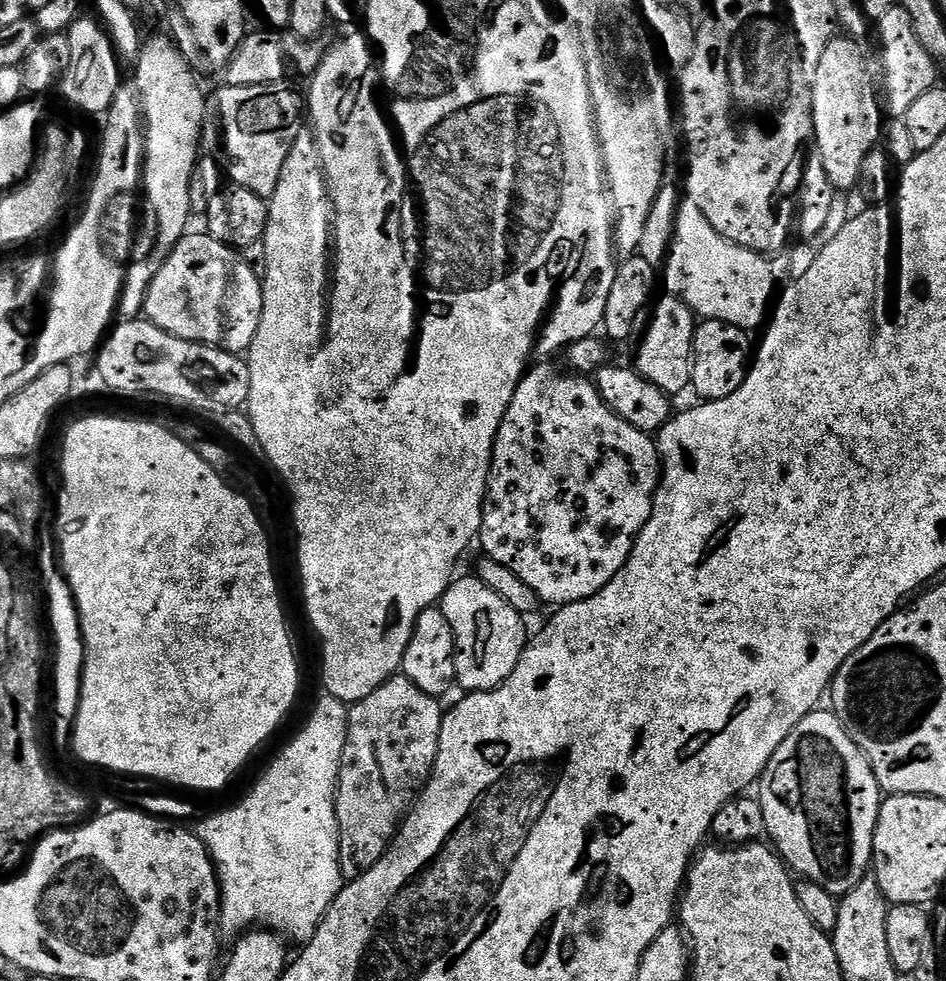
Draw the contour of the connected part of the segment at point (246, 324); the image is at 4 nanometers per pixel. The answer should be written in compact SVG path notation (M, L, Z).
M186 234L178 241L176 249L166 257L164 265L158 270L158 274L154 274L150 286L144 294L143 315L154 326L166 330L166 334L174 334L178 338L189 340L190 342L198 342L199 344L215 344L225 348L228 352L234 352L237 354L247 353L248 347L254 342L254 334L258 334L258 322L262 318L262 298L264 297L264 290L261 277L256 276L254 270L250 270L250 266L245 262L243 255L241 255L237 249L228 248L225 244L218 242L212 236L207 234L201 234L201 236L192 235L193 234Z

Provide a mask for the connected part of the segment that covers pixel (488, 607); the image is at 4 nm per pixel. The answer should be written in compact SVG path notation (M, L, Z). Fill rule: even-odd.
M472 574L448 585L442 611L456 639L455 683L461 684L465 693L488 692L504 683L530 640L530 632L524 629L525 617Z

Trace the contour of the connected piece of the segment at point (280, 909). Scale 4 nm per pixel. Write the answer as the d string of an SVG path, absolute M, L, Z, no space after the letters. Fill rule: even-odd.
M321 695L321 700L312 708L312 713L307 717L308 729L300 736L296 744L284 753L283 759L276 763L275 768L268 772L267 779L263 780L255 795L241 804L233 804L223 810L216 810L213 816L203 817L199 821L200 832L203 833L206 850L212 855L212 863L216 865L216 878L220 882L220 928L225 933L236 932L243 934L252 929L275 932L285 938L307 942L318 930L322 918L328 913L328 907L334 902L334 898L340 893L345 883L344 876L340 873L340 831L338 830L338 818L336 817L336 782L340 778L340 763L346 746L346 734L348 733L348 708L343 700L329 695Z

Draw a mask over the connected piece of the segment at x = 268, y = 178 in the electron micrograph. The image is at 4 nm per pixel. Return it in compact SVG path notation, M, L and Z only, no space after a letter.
M288 82L263 84L262 86L220 86L212 97L203 101L204 131L202 144L207 155L220 165L223 175L229 176L232 184L242 186L254 194L270 198L278 186L282 166L298 138L301 128L306 123L306 100L288 85Z

